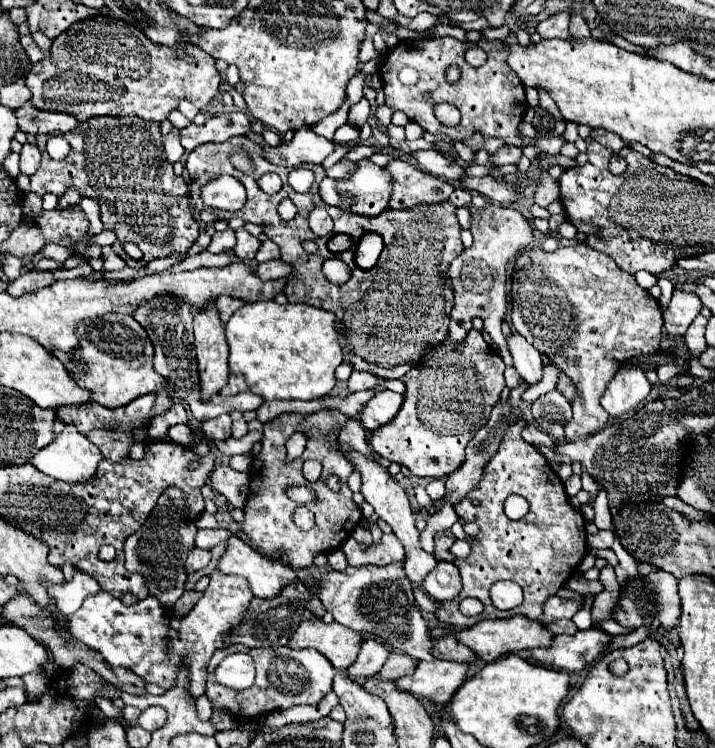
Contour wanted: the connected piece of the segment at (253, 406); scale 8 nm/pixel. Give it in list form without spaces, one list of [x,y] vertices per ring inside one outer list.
[[[156,296],[156,300],[146,300],[136,308],[132,314],[138,324],[148,332],[152,344],[154,344],[154,368],[166,378],[170,390],[176,398],[182,398],[196,420],[210,420],[220,414],[230,414],[232,410],[246,412],[246,410],[258,410],[264,400],[250,390],[244,390],[232,398],[224,396],[212,396],[210,400],[202,400],[200,396],[200,376],[196,368],[196,352],[192,348],[194,334],[192,334],[192,308],[184,304],[184,300],[172,300],[172,296]]]

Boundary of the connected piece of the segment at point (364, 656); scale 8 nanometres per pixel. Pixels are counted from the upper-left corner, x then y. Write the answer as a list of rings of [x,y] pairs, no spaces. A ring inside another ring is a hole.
[[[364,640],[362,644],[362,650],[358,654],[358,660],[352,664],[352,668],[346,668],[344,670],[344,676],[360,682],[366,680],[368,676],[372,674],[378,674],[380,668],[384,666],[386,658],[388,658],[388,648],[376,640]]]

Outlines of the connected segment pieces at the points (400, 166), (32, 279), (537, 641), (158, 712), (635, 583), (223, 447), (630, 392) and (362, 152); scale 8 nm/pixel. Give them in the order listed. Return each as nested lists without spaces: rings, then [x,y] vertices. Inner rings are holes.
[[[404,160],[390,162],[386,170],[392,174],[394,182],[394,192],[390,198],[390,208],[394,210],[406,210],[418,204],[438,204],[448,200],[448,196],[454,192],[450,182],[426,174]]]
[[[30,270],[30,272],[26,272],[24,276],[20,276],[20,278],[16,278],[14,282],[10,282],[6,292],[8,292],[10,296],[18,298],[18,296],[22,296],[22,294],[36,292],[38,288],[46,288],[48,284],[54,284],[54,280],[56,280],[56,278],[52,276],[52,272]]]
[[[514,616],[510,620],[484,620],[484,622],[478,622],[476,626],[460,630],[460,632],[446,630],[446,628],[434,628],[432,634],[434,636],[442,636],[442,634],[456,636],[458,642],[468,646],[484,662],[494,662],[496,658],[500,658],[504,654],[510,654],[510,652],[552,646],[552,640],[554,640],[554,634],[550,634],[548,628],[544,624],[540,624],[540,620],[528,620],[524,616]]]
[[[150,706],[150,708],[146,708],[146,710],[140,714],[138,724],[140,724],[144,730],[154,732],[154,730],[158,730],[158,728],[162,728],[162,726],[166,724],[166,718],[168,718],[168,714],[164,712],[164,708],[160,708],[160,706]]]
[[[664,570],[652,572],[648,576],[636,576],[632,580],[628,578],[626,584],[620,588],[618,608],[612,612],[612,619],[602,621],[599,627],[611,636],[629,634],[640,626],[650,626],[654,622],[654,618],[658,620],[660,628],[664,628],[664,630],[674,628],[678,624],[678,618],[680,618],[678,578],[674,578],[672,574],[668,574]]]
[[[250,431],[240,439],[230,437],[226,441],[215,442],[215,445],[224,455],[231,457],[248,453],[253,445],[261,440],[262,436],[262,432]]]
[[[624,362],[606,386],[600,404],[610,416],[622,416],[632,412],[638,402],[644,402],[650,394],[650,388],[652,384],[648,382],[642,366]]]
[[[357,145],[357,147],[353,147],[350,150],[351,151],[346,154],[345,158],[352,162],[359,161],[363,158],[369,158],[376,153],[376,149],[373,146],[366,145]]]

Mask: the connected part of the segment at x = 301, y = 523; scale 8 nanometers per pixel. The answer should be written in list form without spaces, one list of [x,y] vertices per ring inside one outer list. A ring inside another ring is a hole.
[[[298,506],[294,512],[294,522],[300,530],[310,530],[312,528],[312,512],[306,506]]]

